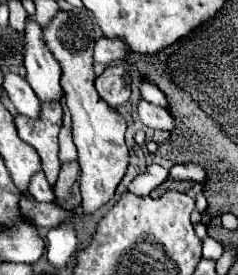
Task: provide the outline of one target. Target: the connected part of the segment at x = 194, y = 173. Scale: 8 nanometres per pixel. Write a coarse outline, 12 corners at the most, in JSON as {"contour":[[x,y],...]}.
{"contour":[[174,165],[170,177],[188,179],[206,187],[206,171],[200,165]]}

